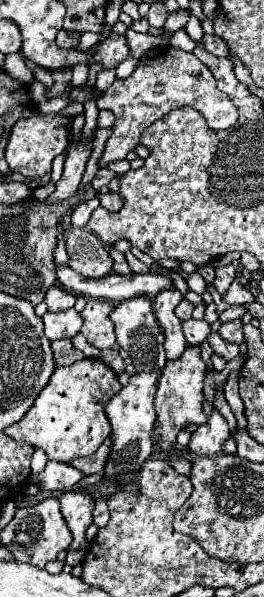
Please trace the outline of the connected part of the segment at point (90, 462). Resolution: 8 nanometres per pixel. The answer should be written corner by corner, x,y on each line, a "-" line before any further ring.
108,437
96,453
92,453
90,457
84,457
84,459
76,459
72,461
74,467
78,467
84,475
92,475
92,473
98,473
104,469
104,463
108,459
108,447
112,447
112,437

